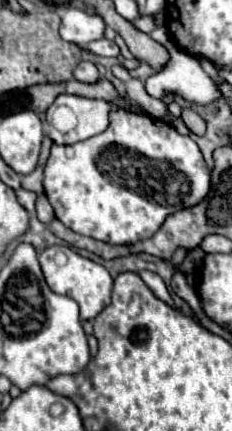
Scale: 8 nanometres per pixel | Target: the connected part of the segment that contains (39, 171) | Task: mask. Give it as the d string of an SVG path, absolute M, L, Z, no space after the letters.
M46 137L44 143L42 143L42 153L40 153L40 161L38 161L38 167L24 175L22 177L22 187L28 189L28 191L34 191L34 193L44 193L44 187L42 187L42 179L44 179L44 165L46 165L46 159L48 159L48 149L50 149L52 141Z

